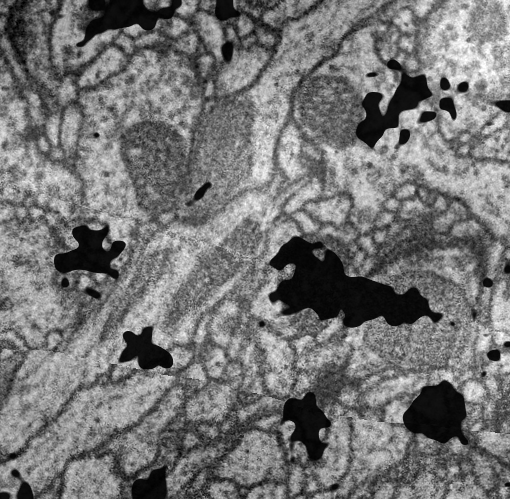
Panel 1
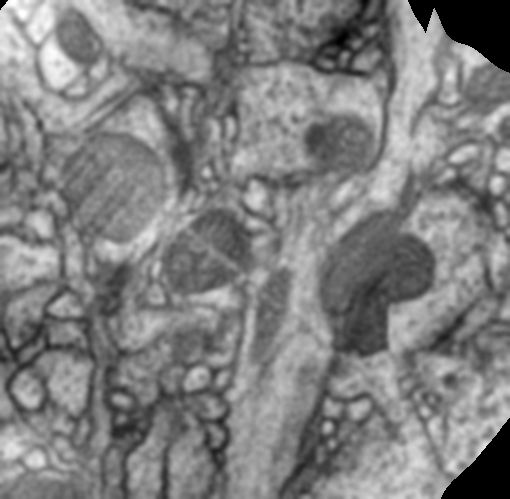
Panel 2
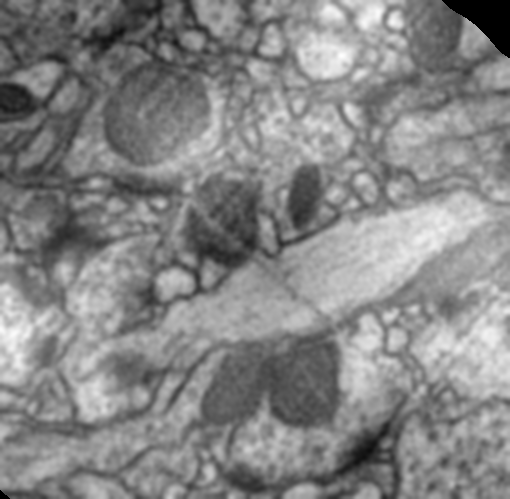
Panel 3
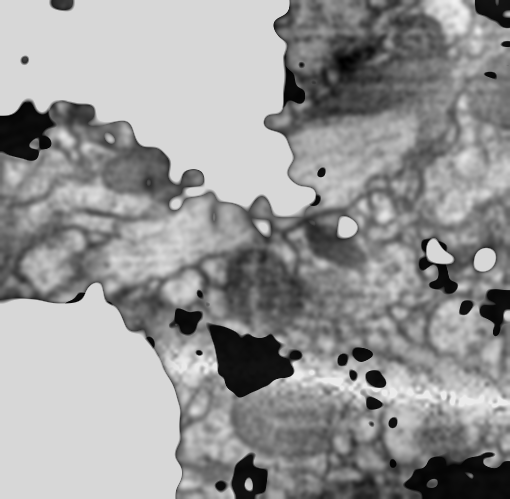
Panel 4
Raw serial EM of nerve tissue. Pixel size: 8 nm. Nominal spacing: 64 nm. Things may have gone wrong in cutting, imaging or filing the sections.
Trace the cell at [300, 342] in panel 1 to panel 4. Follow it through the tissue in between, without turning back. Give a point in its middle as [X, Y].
[325, 342]

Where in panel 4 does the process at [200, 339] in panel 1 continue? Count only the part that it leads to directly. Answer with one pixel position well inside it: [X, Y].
[363, 206]

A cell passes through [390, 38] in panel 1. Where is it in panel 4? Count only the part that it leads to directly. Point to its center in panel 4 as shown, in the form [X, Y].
[11, 282]

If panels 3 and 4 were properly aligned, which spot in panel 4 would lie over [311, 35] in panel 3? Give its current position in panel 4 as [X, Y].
[460, 349]

